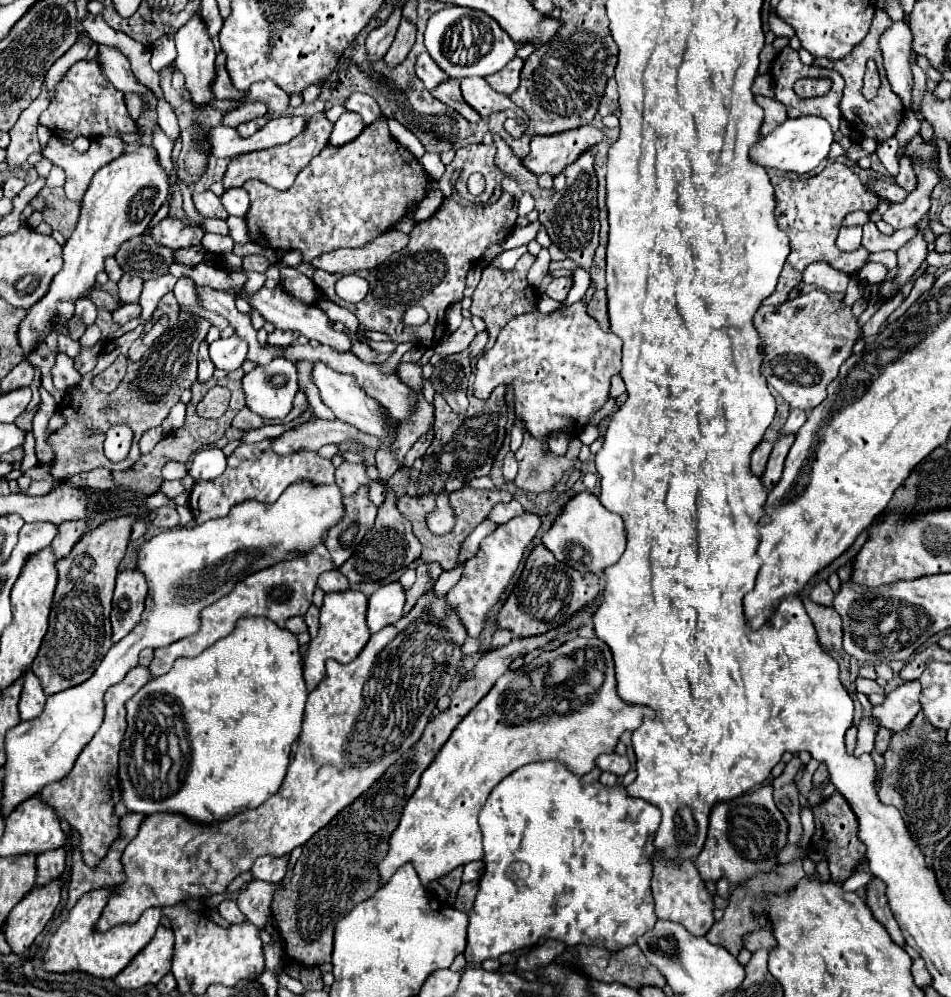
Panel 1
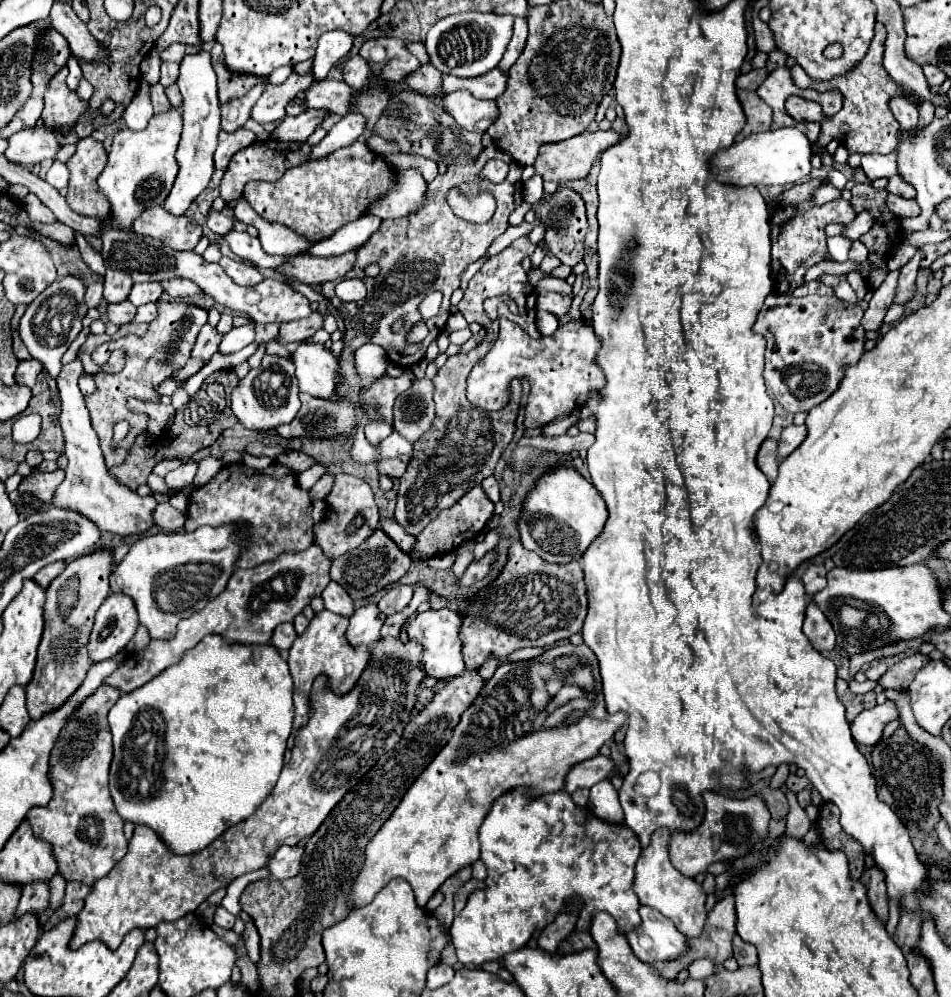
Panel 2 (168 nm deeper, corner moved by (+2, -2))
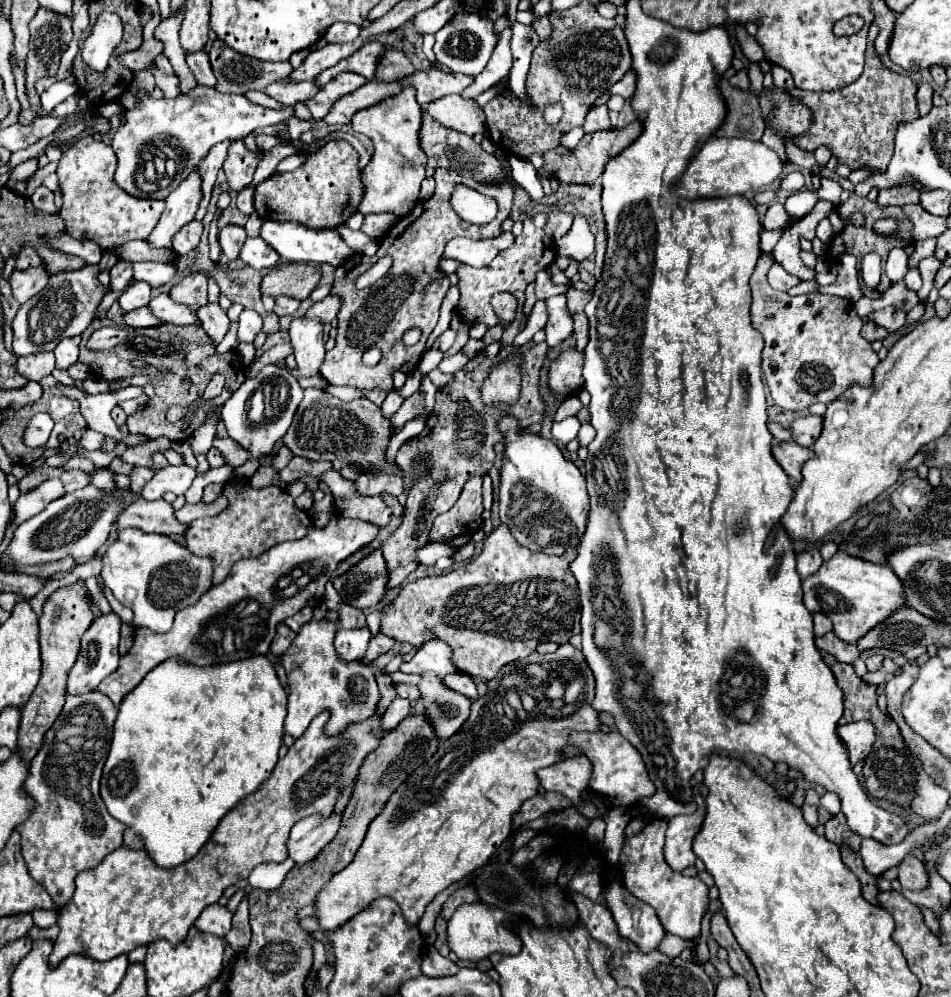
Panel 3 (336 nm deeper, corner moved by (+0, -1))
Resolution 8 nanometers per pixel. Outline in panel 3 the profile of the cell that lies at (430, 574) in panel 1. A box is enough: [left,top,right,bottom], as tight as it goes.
[361,632,395,664]

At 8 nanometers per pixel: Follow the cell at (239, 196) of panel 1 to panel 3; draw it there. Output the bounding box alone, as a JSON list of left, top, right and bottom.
[261,220,355,266]

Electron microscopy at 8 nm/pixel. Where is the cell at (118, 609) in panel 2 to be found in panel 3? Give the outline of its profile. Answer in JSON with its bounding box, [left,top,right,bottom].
[67,612,121,694]

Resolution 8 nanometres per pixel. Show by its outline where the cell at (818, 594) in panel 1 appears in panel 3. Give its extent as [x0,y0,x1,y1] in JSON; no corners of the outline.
[797,546,823,578]

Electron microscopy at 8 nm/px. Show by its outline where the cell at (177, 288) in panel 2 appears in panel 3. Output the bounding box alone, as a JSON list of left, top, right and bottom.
[133,262,177,286]

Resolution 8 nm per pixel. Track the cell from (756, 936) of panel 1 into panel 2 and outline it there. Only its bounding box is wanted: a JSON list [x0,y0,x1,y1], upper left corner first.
[733,935,757,965]

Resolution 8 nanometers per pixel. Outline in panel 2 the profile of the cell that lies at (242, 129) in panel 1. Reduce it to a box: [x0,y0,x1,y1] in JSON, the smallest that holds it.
[215,129,257,169]

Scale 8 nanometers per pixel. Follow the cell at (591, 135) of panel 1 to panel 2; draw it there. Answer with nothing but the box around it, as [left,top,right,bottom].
[535,131,619,183]

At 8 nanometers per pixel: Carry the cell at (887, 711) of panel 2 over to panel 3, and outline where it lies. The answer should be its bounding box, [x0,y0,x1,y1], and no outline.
[837,720,875,766]

